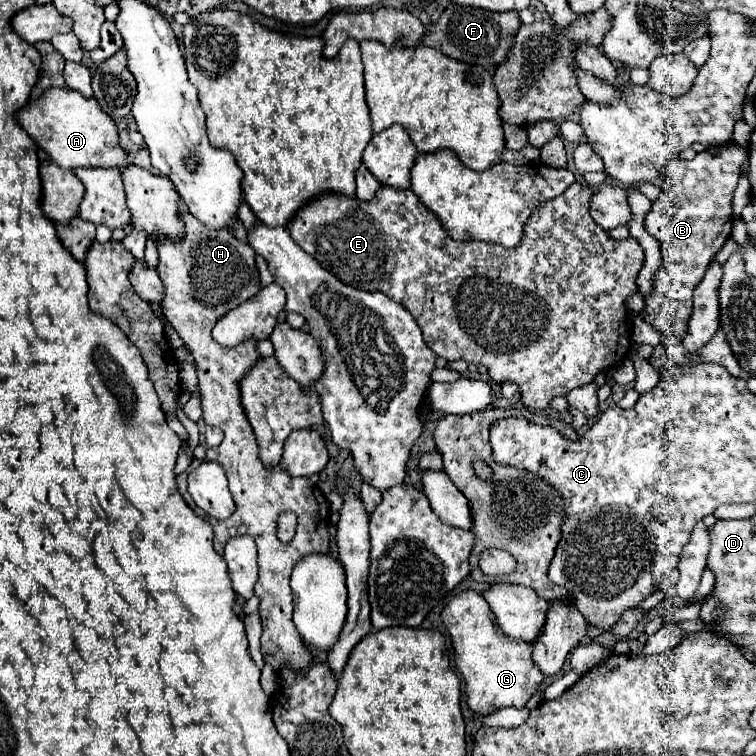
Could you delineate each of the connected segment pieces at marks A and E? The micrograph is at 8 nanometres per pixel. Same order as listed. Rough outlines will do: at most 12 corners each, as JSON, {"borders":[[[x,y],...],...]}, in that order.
{"borders":[[[52,87],[16,121],[64,169],[122,167],[94,97]],[[574,183],[514,249],[412,189],[332,191],[292,239],[530,411],[632,347],[644,249]]]}

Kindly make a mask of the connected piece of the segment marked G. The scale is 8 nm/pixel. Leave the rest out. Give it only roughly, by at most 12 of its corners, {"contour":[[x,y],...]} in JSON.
{"contour":[[476,591],[442,611],[468,707],[524,707],[544,681]]}

